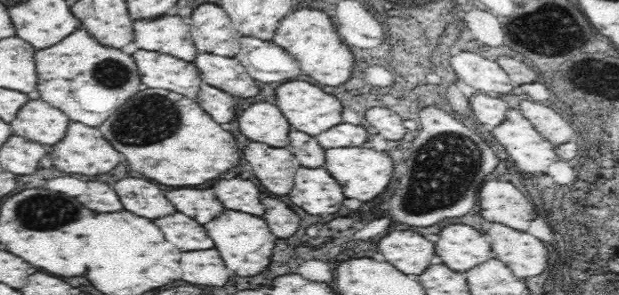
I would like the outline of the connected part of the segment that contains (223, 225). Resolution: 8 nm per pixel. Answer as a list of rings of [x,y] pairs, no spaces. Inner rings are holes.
[[[225,211],[223,215],[219,215],[211,223],[207,223],[205,229],[215,243],[215,249],[221,253],[225,265],[231,271],[235,271],[235,275],[239,275],[239,277],[253,277],[253,275],[263,273],[269,267],[271,251],[279,243],[279,239],[267,225],[269,223],[261,217],[245,215],[241,211]]]

